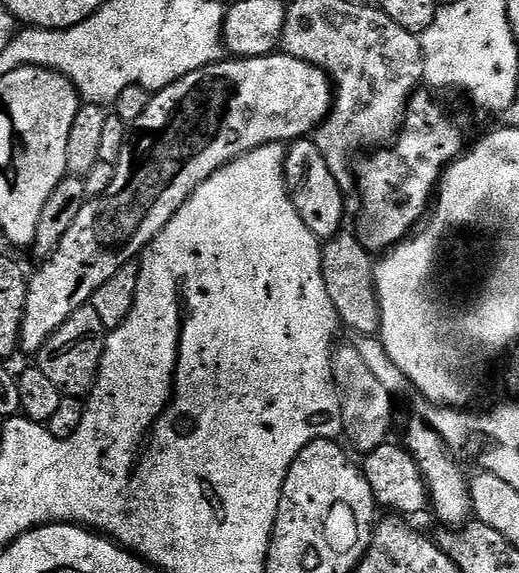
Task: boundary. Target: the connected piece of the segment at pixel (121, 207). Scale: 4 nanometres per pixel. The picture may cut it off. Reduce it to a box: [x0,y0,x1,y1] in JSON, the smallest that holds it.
[20,53,334,353]

